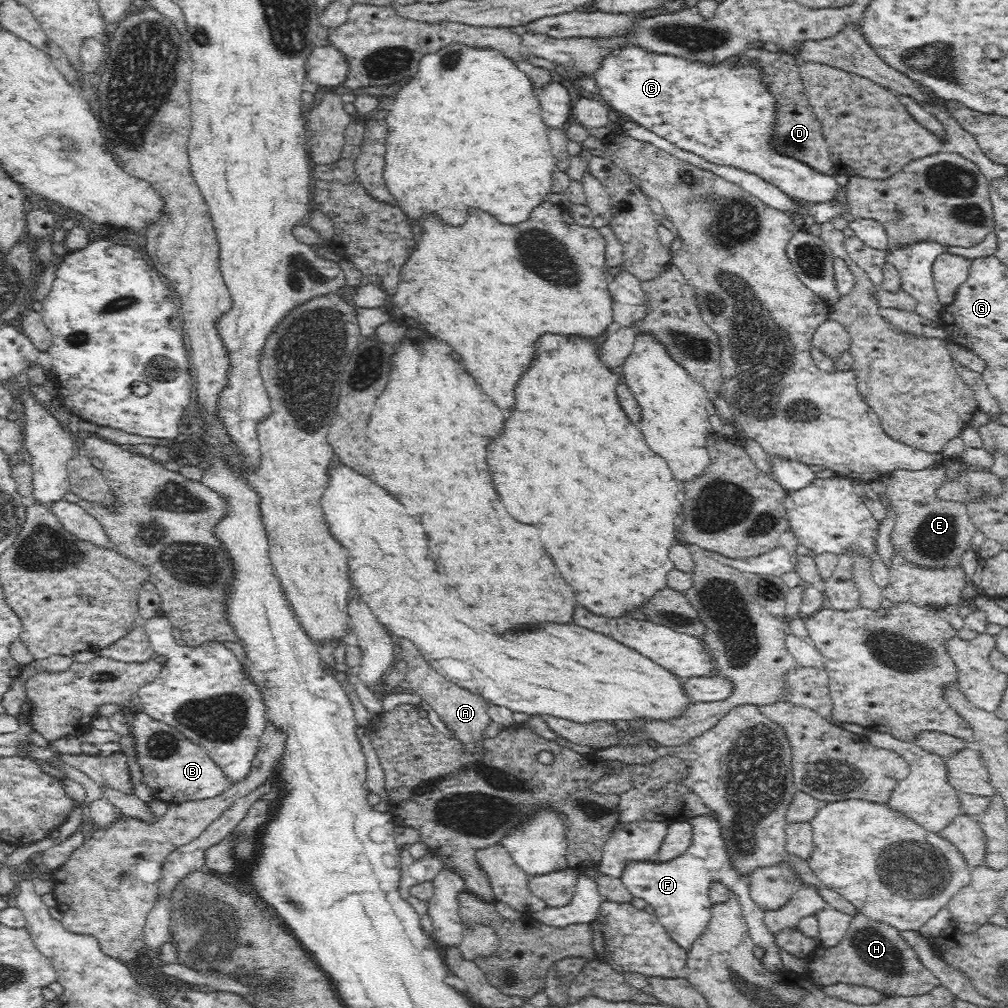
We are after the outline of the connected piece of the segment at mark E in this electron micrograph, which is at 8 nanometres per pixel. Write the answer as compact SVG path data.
M937 463L921 471L898 469L884 475L880 480L887 486L890 506L896 512L896 525L890 534L894 554L906 563L924 566L926 569L950 568L962 562L962 554L970 548L970 538L977 532L969 519L967 506L936 497L936 486L946 481L947 468Z

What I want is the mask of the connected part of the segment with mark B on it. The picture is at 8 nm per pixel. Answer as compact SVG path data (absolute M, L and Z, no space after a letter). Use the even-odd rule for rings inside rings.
M144 711L134 714L134 736L137 764L142 770L142 782L154 797L170 804L201 801L218 796L231 784L223 770L208 757L204 748L193 744L177 728L154 720Z

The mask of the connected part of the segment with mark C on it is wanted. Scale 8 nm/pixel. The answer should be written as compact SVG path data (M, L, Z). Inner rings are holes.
M630 45L617 48L616 51L611 52L611 55L606 56L600 68L593 74L593 78L602 96L601 100L609 109L625 114L628 120L638 123L676 147L720 166L735 166L755 173L760 179L777 186L796 201L822 203L835 199L841 186L834 176L821 174L800 163L800 160L783 156L775 152L771 146L774 99L772 93L760 81L760 73L754 66L756 63L732 67L730 59L715 64L700 63L700 61L696 63L672 55L644 51L640 47Z

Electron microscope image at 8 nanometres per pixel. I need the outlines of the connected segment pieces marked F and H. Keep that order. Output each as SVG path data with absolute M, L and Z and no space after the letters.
M700 815L690 818L689 823L692 840L680 856L666 862L656 859L626 860L618 878L634 897L643 898L654 908L660 924L664 925L668 934L686 951L708 924L713 905L709 899L709 891L712 884L720 883L731 894L736 895L751 939L765 951L761 958L764 966L774 972L785 970L779 952L782 948L775 944L774 935L766 929L762 920L763 911L750 896L746 876L738 872L731 861L719 821L713 815Z
M857 912L850 920L844 938L836 946L825 948L821 958L810 962L806 971L812 975L812 980L822 986L843 982L867 986L878 991L890 990L881 992L882 996L918 996L930 992L940 982L932 975L932 971L920 962L917 952L905 941L901 933L892 925L879 923Z

